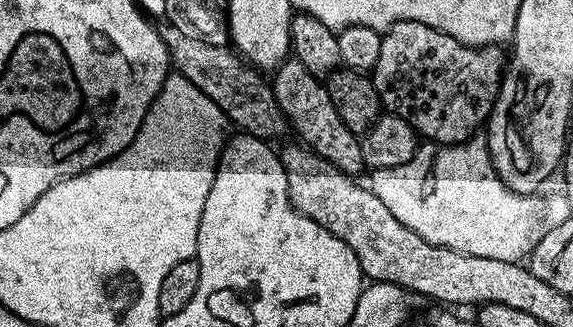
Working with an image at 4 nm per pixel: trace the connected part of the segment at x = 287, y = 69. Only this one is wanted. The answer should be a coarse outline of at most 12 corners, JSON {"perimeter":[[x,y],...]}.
{"perimeter":[[286,58],[273,93],[296,139],[338,170],[365,168],[324,83]]}

